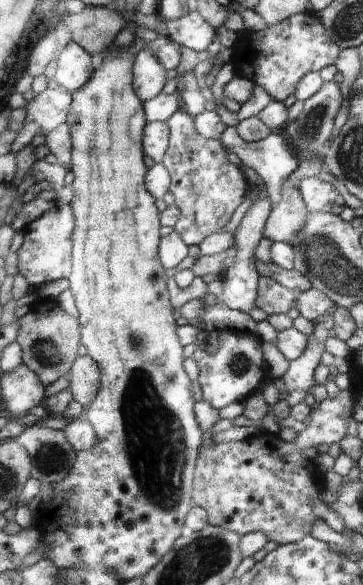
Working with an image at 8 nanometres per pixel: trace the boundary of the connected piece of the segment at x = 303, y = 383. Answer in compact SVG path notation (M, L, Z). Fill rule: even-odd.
M323 323L315 326L314 332L308 336L308 348L283 375L288 391L301 391L313 388L316 385L316 371L322 364L326 345L329 341L329 329Z

